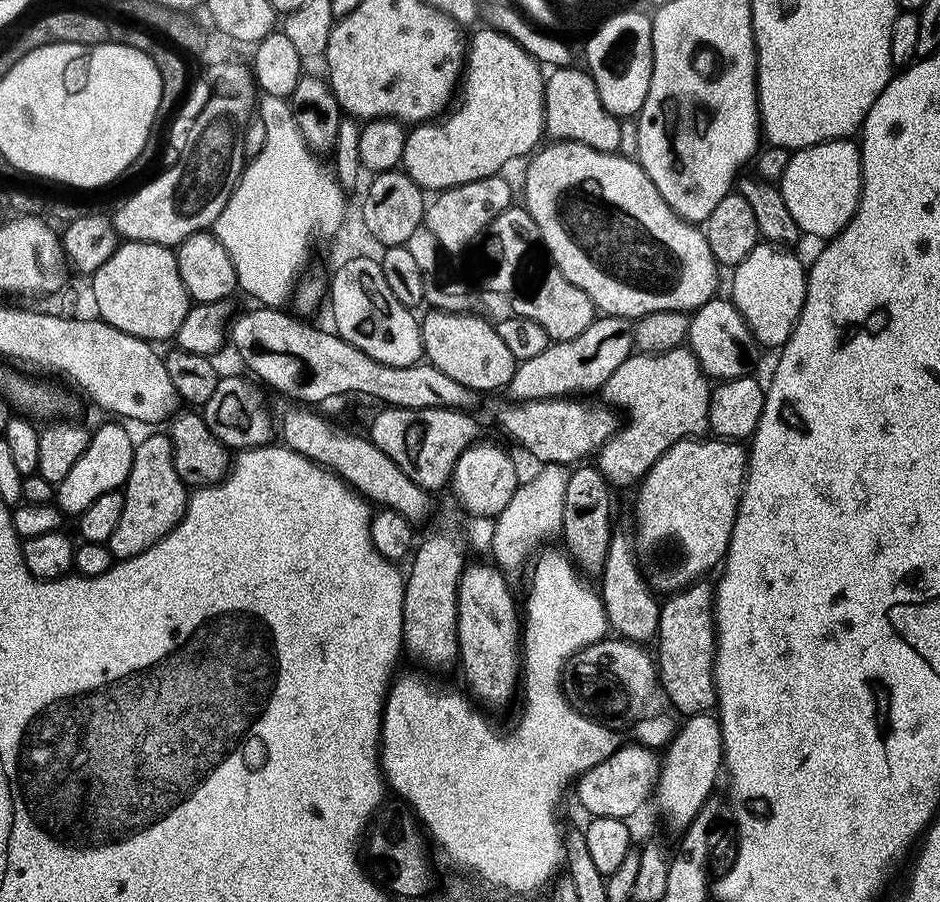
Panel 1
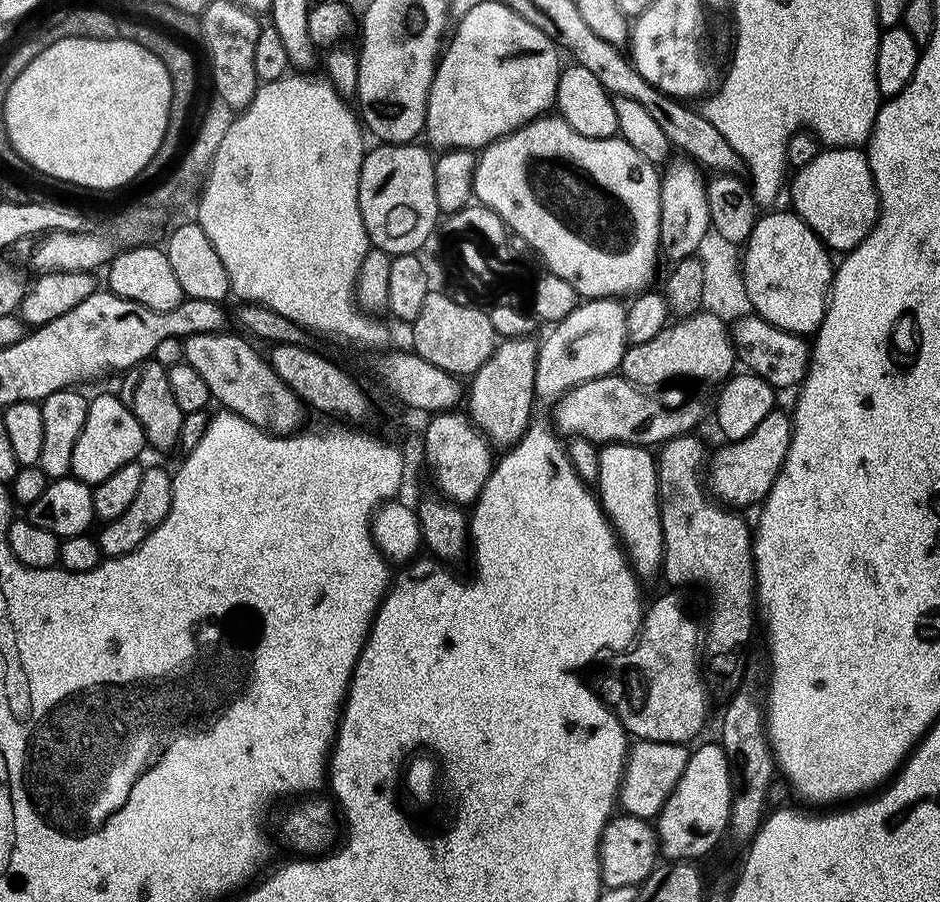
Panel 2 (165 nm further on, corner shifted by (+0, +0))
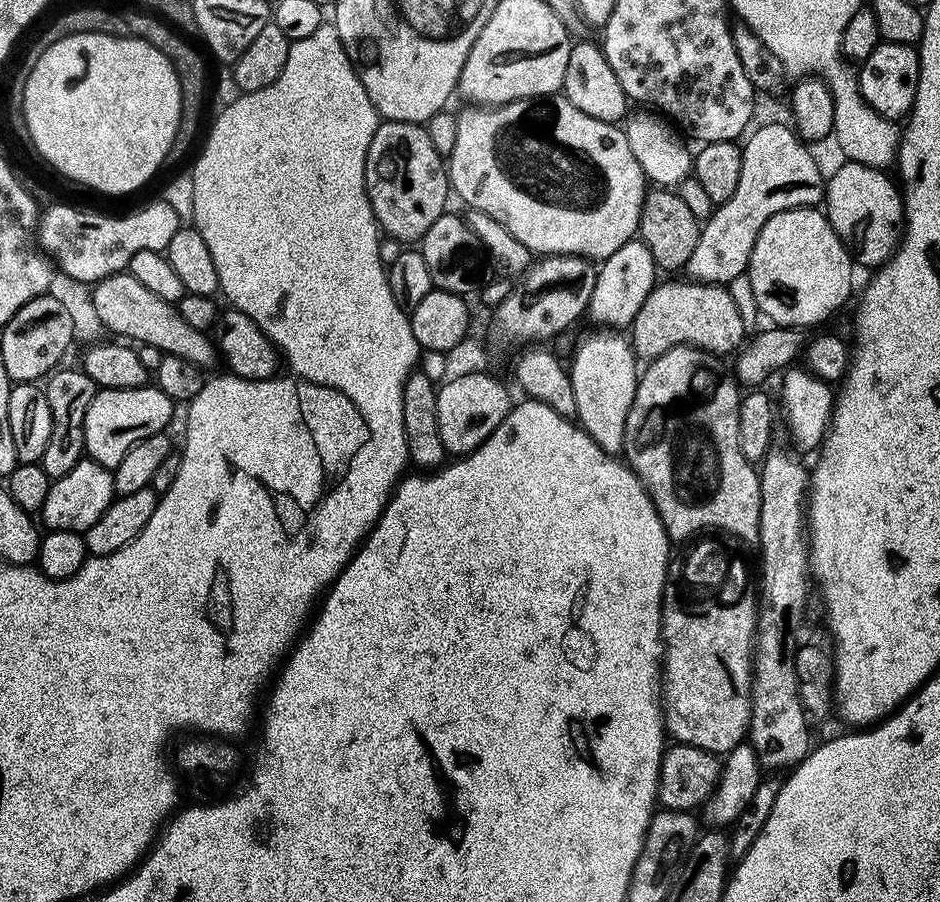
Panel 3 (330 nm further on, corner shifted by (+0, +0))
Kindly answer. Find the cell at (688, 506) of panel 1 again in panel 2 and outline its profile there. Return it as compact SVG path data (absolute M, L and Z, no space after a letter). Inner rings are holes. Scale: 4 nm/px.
M774 410L754 426L746 438L721 443L716 453L711 453L710 463L706 468L706 484L715 499L736 510L745 510L753 504L759 505L770 494L786 450L792 441L792 418L787 411Z

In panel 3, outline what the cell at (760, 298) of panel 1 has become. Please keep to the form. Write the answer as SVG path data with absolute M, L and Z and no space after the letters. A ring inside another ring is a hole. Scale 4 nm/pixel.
M804 207L786 209L786 211L774 214L772 218L761 228L757 241L754 242L753 253L750 254L750 260L746 273L746 281L748 280L748 288L752 291L752 296L756 299L756 308L761 312L765 312L774 322L782 328L799 328L811 329L811 324L820 324L827 316L832 316L844 303L848 300L848 295L852 292L852 268L854 269L854 261L852 255L848 252L848 248L838 238L838 234L830 226L827 215L819 207Z

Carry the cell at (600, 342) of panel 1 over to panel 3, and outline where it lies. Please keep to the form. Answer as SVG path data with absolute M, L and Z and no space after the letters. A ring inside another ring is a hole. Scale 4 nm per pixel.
M774 122L755 128L743 143L741 152L742 171L739 174L737 189L724 204L719 204L713 213L703 221L698 246L694 246L694 254L690 254L690 262L686 262L683 271L687 279L697 284L719 284L726 286L736 278L747 273L750 254L753 253L754 242L757 241L761 228L774 216L786 209L817 207L824 199L826 178L822 174L811 150L795 131L786 123Z

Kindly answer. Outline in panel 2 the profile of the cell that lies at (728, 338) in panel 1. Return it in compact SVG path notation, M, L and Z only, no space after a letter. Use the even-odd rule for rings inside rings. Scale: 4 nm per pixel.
M755 314L731 321L730 331L739 363L747 371L760 376L777 390L795 389L803 384L804 375L812 365L812 345L801 333L782 330Z

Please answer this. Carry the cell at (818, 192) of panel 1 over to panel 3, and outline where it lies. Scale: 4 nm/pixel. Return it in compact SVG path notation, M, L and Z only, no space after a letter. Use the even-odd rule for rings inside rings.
M844 162L841 165L841 168L832 177L831 175L827 177L822 208L828 217L830 226L848 248L853 261L859 267L861 264L862 267L868 268L867 270L875 270L886 263L900 245L900 237L905 225L904 198L897 181L893 177L891 180L887 176L889 174L887 171L851 162Z

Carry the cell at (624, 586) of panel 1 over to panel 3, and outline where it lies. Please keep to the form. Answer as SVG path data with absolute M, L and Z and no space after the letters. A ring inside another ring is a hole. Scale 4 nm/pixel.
M616 332L590 333L572 356L570 375L576 420L603 452L620 454L624 451L626 414L630 414L638 379L636 364L638 357L632 350L629 337L619 336Z

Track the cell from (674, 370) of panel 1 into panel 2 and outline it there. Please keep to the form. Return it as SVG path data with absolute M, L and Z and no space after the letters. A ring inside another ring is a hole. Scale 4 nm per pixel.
M701 310L669 323L667 328L654 334L650 342L625 348L619 371L634 384L660 386L656 384L676 380L679 376L689 376L692 380L723 382L733 375L737 364L736 347L732 345L729 325L722 318Z

